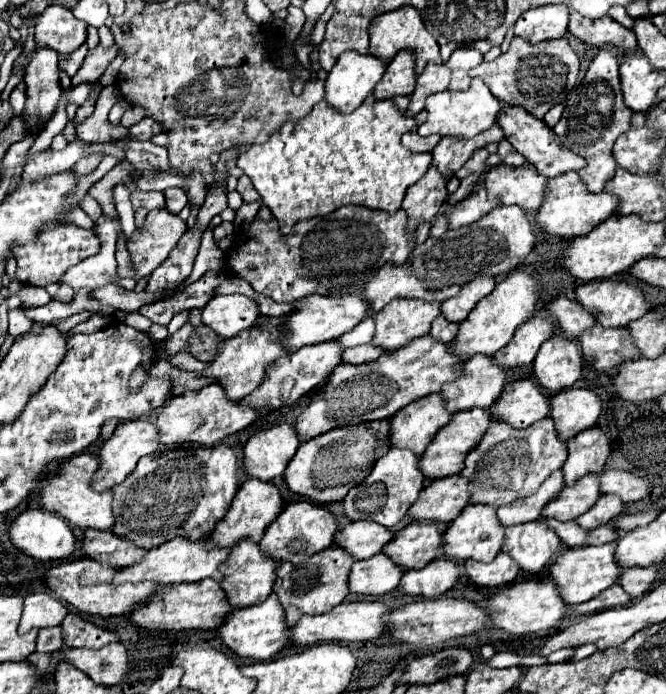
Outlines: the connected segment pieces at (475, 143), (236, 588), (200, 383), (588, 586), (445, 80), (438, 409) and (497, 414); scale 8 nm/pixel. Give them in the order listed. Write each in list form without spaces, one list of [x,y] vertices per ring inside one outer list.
[[[493,125],[491,129],[471,137],[471,139],[463,139],[463,137],[443,137],[437,145],[437,149],[433,149],[433,165],[437,169],[441,169],[441,173],[445,175],[455,175],[457,169],[461,169],[461,165],[481,147],[485,147],[487,143],[499,143],[505,139],[505,133],[499,125]]]
[[[241,539],[231,549],[229,561],[225,563],[225,579],[221,581],[221,587],[225,589],[229,603],[233,603],[235,607],[251,607],[251,605],[265,601],[269,597],[269,593],[273,591],[273,583],[277,579],[277,575],[275,575],[277,565],[279,565],[279,561],[269,557],[257,541]]]
[[[161,361],[161,365],[155,365],[153,373],[157,373],[157,377],[161,373],[169,373],[169,377],[173,377],[173,395],[183,395],[185,391],[199,391],[205,385],[211,385],[217,381],[215,377],[205,377],[195,371],[173,367],[169,361]]]
[[[609,541],[605,545],[575,547],[557,557],[557,561],[549,567],[549,575],[555,579],[565,603],[589,601],[619,581],[623,567],[615,561],[615,549],[617,541]]]
[[[427,63],[423,73],[417,77],[417,87],[411,95],[411,103],[409,103],[409,109],[405,111],[405,115],[415,117],[417,113],[421,113],[425,109],[425,99],[431,93],[439,93],[439,91],[447,89],[449,81],[451,81],[451,71],[445,63],[441,63],[441,65]]]
[[[441,393],[415,401],[391,417],[391,447],[401,445],[415,453],[423,453],[437,431],[449,421],[451,413],[445,409]]]
[[[517,379],[505,387],[501,401],[491,407],[491,413],[499,421],[525,429],[551,415],[551,399],[531,379]]]

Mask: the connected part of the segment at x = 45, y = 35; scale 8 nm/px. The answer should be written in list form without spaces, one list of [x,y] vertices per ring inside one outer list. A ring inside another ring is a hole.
[[[49,5],[37,19],[35,43],[49,45],[59,55],[69,55],[87,39],[87,23],[77,19],[71,9]]]

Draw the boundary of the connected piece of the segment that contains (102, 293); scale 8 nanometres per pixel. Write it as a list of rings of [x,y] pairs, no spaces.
[[[117,285],[99,287],[93,291],[93,295],[101,297],[107,305],[113,305],[115,309],[123,309],[123,311],[137,311],[141,305],[155,301],[155,297],[145,291],[135,293],[135,291],[127,291],[123,287],[117,287]]]

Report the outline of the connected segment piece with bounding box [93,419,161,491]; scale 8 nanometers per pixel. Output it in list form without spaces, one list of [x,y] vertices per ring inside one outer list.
[[[133,419],[133,421],[125,421],[121,423],[113,437],[109,441],[105,441],[99,459],[101,459],[101,467],[97,469],[97,473],[93,475],[93,489],[101,491],[101,489],[109,489],[119,485],[121,481],[125,481],[125,477],[135,469],[137,461],[145,455],[153,455],[159,451],[161,443],[159,443],[159,427],[155,421],[149,419]]]

